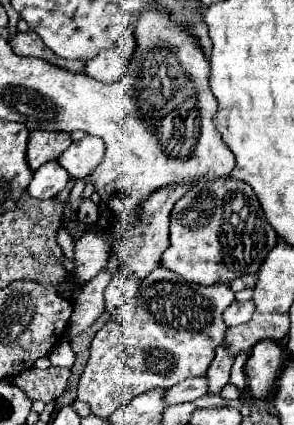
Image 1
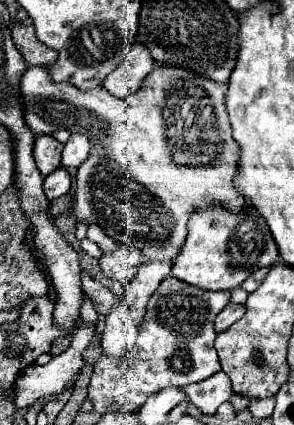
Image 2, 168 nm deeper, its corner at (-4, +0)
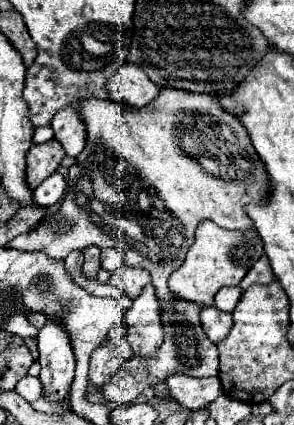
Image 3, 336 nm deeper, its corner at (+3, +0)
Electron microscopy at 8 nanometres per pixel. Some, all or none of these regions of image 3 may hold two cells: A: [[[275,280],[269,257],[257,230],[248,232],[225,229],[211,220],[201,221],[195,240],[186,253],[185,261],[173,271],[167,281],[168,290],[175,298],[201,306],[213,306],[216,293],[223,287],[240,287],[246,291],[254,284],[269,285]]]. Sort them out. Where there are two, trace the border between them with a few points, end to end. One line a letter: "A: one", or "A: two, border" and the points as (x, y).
A: two, border (264, 254), (248, 269), (239, 285)

